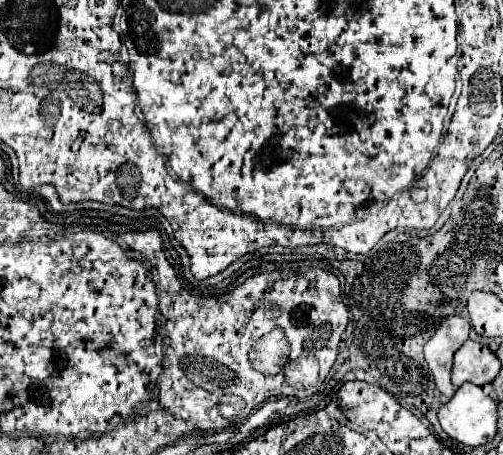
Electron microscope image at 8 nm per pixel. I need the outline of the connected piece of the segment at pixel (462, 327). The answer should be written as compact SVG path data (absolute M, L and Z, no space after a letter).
M459 314L443 316L435 328L435 334L425 344L425 352L423 352L425 362L433 372L437 388L447 398L455 394L455 388L449 378L453 354L469 338L469 330L471 330L471 324L463 316Z

